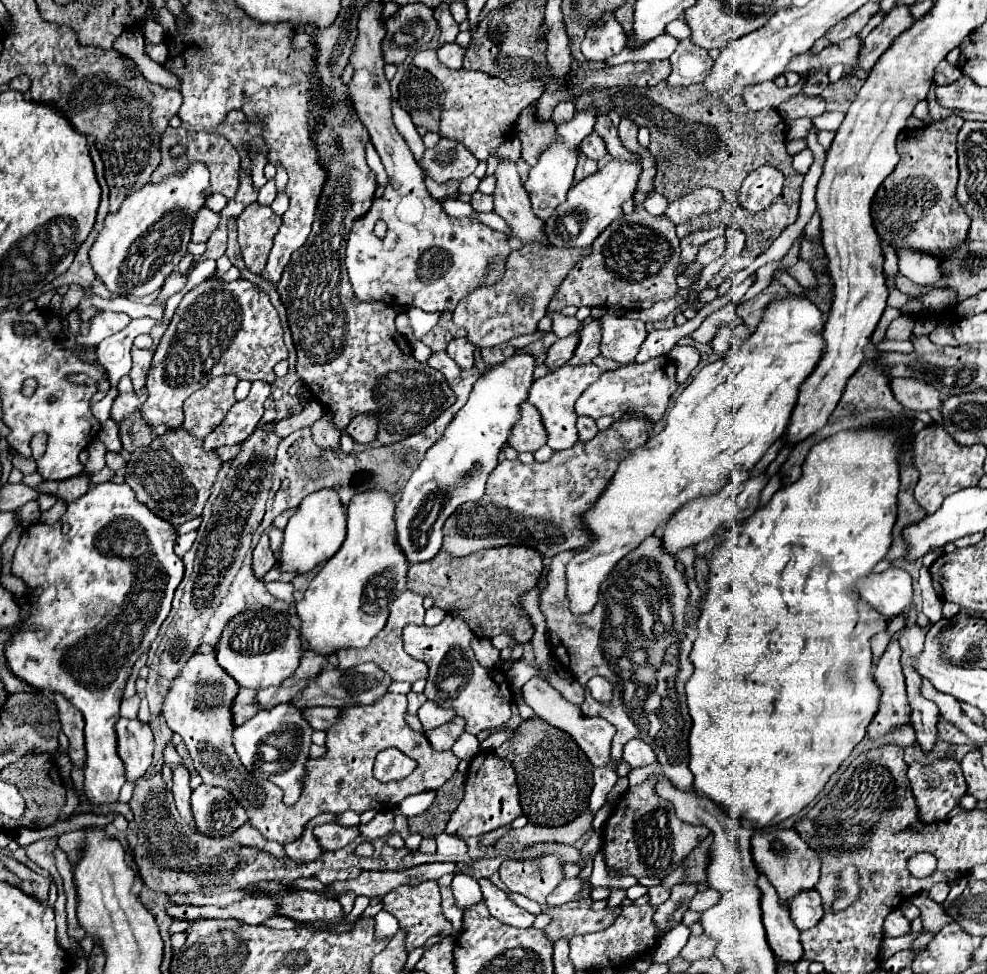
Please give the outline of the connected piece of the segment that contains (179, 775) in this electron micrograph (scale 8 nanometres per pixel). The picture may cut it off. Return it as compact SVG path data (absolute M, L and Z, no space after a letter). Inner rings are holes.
M171 765L171 771L173 771L173 787L171 787L171 791L173 791L173 797L175 797L177 811L195 829L193 815L191 815L191 809L189 809L189 797L191 797L189 773L187 773L187 769L183 765Z

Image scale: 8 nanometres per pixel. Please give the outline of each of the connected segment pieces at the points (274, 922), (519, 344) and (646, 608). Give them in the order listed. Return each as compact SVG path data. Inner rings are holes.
M273 917L267 919L263 924L279 930L289 930L296 928L299 922L287 917Z
M537 331L537 333L533 333L533 335L515 337L515 339L511 339L511 341L509 341L509 345L511 345L511 347L515 347L515 349L523 349L523 347L527 347L527 345L535 343L537 339L541 339L541 333L539 333L539 331Z
M653 535L619 561L603 583L595 609L577 617L571 615L565 597L565 565L573 555L575 551L563 551L551 559L549 583L541 595L541 611L551 631L551 653L585 689L593 675L601 675L613 683L615 701L611 707L599 705L587 691L581 709L585 715L607 719L617 729L611 745L611 759L615 763L621 759L623 745L639 737L655 751L663 775L675 787L691 791L693 781L687 747L691 717L685 703L685 683L693 673L689 659L693 643L685 631L685 611L689 603L685 575L675 569L675 559L663 553L661 539ZM645 663L651 663L659 671L659 681L645 681Z

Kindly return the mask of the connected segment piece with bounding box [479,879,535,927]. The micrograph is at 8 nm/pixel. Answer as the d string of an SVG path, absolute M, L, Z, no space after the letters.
M481 879L479 881L485 903L491 911L491 915L495 919L499 919L501 923L513 925L513 927L531 927L535 917L531 913L527 913L525 909L517 907L501 889L497 889L489 879Z

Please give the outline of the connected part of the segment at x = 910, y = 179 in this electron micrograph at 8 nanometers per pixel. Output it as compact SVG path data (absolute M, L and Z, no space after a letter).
M959 115L919 129L903 129L897 137L901 161L895 171L881 183L873 199L873 225L887 245L913 247L919 251L949 251L961 239L967 239L969 215L957 201L957 149L955 139L963 125Z

